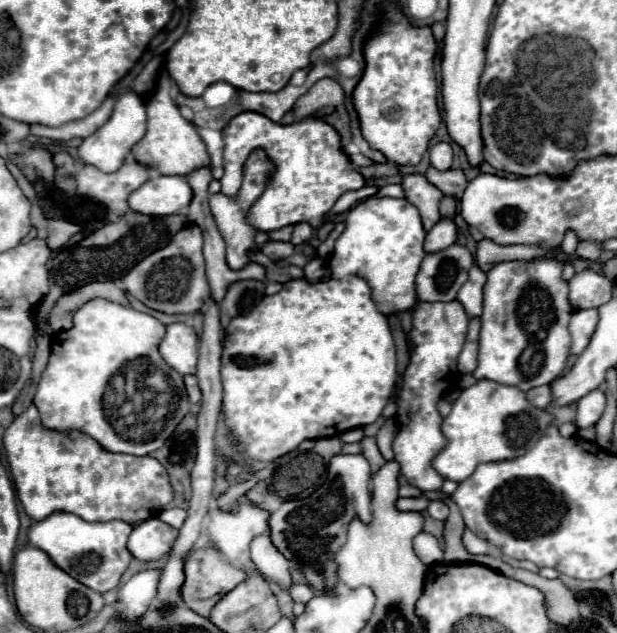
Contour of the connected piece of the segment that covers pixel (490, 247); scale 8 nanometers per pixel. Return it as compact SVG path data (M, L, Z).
M481 239L475 247L475 265L481 271L489 271L491 265L499 261L513 261L513 259L535 259L543 257L545 251L531 245L497 245L489 239Z

